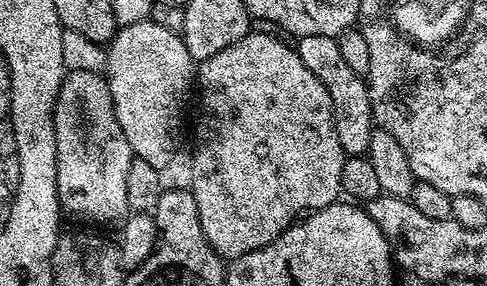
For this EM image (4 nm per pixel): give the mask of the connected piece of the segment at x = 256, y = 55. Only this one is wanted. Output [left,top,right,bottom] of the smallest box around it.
[187,32,347,260]

